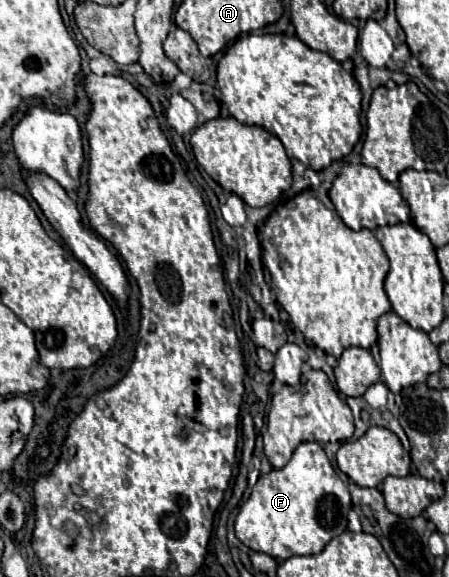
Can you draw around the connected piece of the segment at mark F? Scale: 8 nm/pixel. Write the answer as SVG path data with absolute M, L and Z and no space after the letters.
M315 441L301 443L283 469L259 477L235 519L235 533L249 549L285 561L295 555L321 553L333 537L347 531L349 511L349 489L321 445Z

